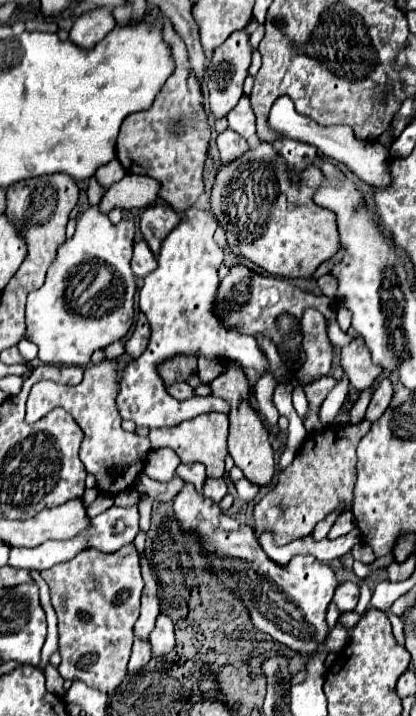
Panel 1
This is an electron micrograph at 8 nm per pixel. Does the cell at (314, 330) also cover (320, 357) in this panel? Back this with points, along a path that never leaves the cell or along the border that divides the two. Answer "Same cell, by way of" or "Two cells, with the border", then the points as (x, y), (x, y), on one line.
Same cell, by way of (317, 359)

